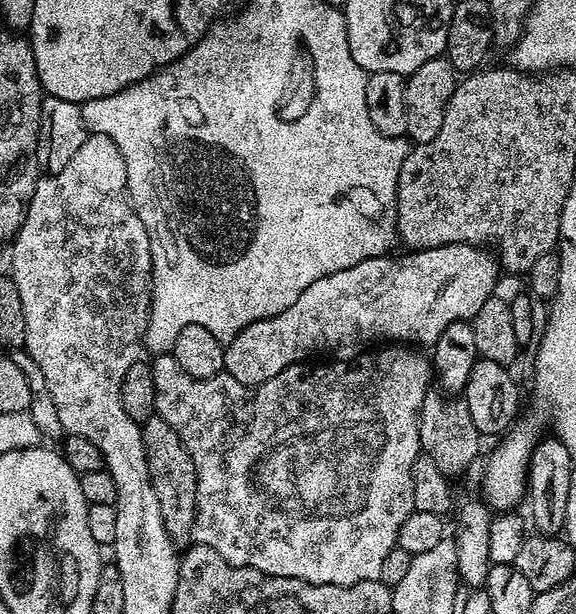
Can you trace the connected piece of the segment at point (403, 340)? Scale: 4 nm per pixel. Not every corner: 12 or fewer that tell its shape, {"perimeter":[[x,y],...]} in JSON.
{"perimeter":[[475,243],[311,281],[224,344],[248,387],[372,339],[432,345],[494,298]]}

